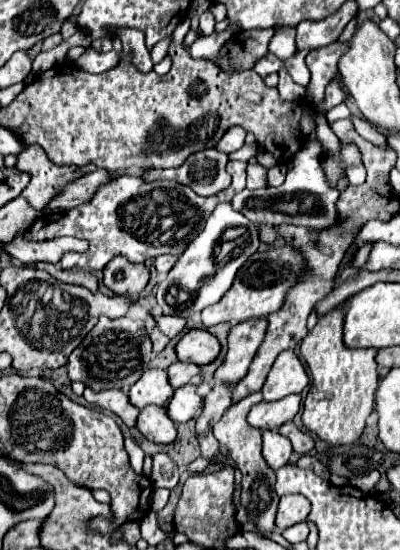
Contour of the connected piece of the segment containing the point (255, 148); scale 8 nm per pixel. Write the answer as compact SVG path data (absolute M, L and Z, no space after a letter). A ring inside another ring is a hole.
M245 143L239 151L233 151L229 157L231 157L231 159L237 159L237 161L245 161L245 163L247 163L247 161L249 161L251 157L255 157L259 151L261 151L261 149L259 149L259 145L257 145L257 143L253 143L253 145L247 145L247 143Z

